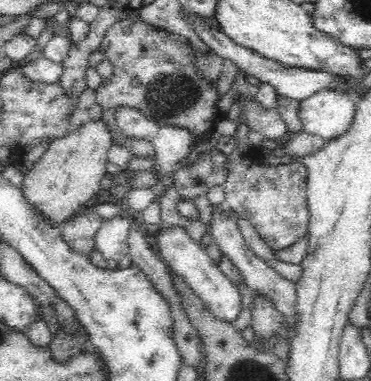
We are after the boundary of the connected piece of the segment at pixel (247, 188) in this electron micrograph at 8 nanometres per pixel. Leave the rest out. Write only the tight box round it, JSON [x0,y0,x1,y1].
[212,125,308,252]

